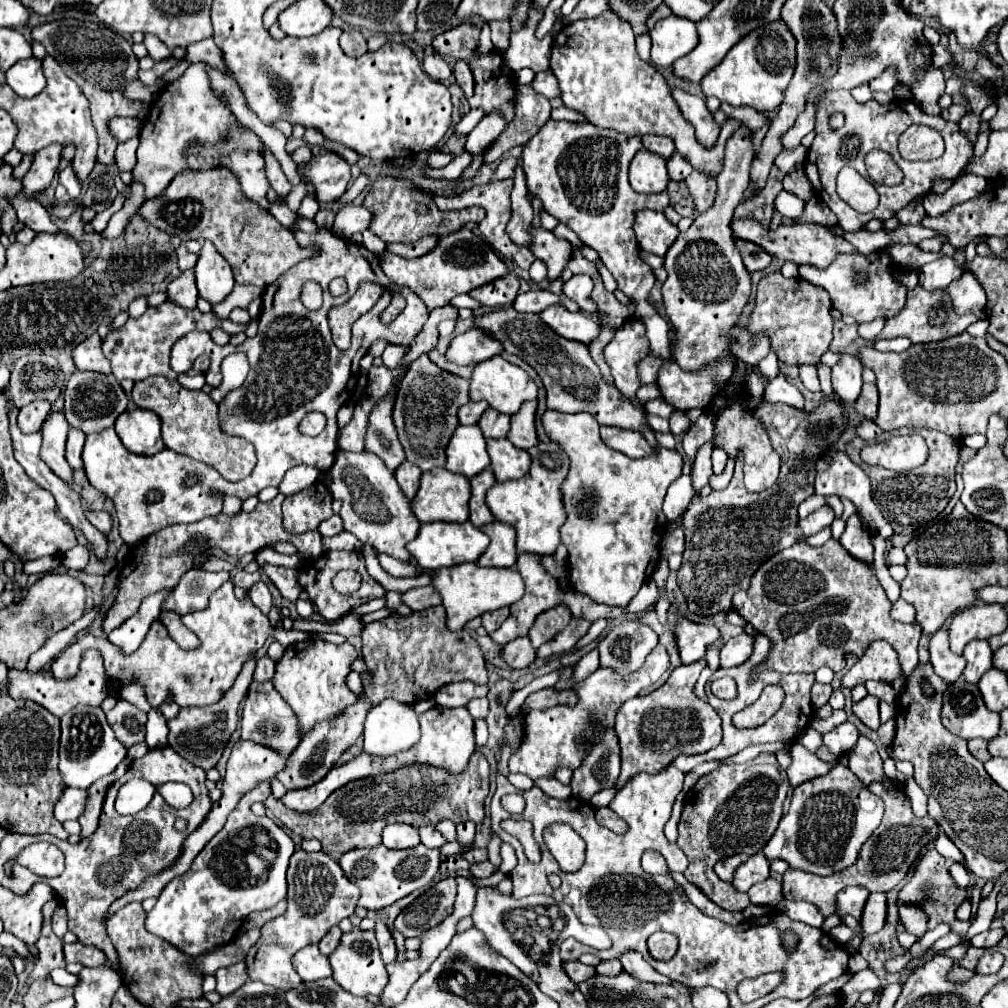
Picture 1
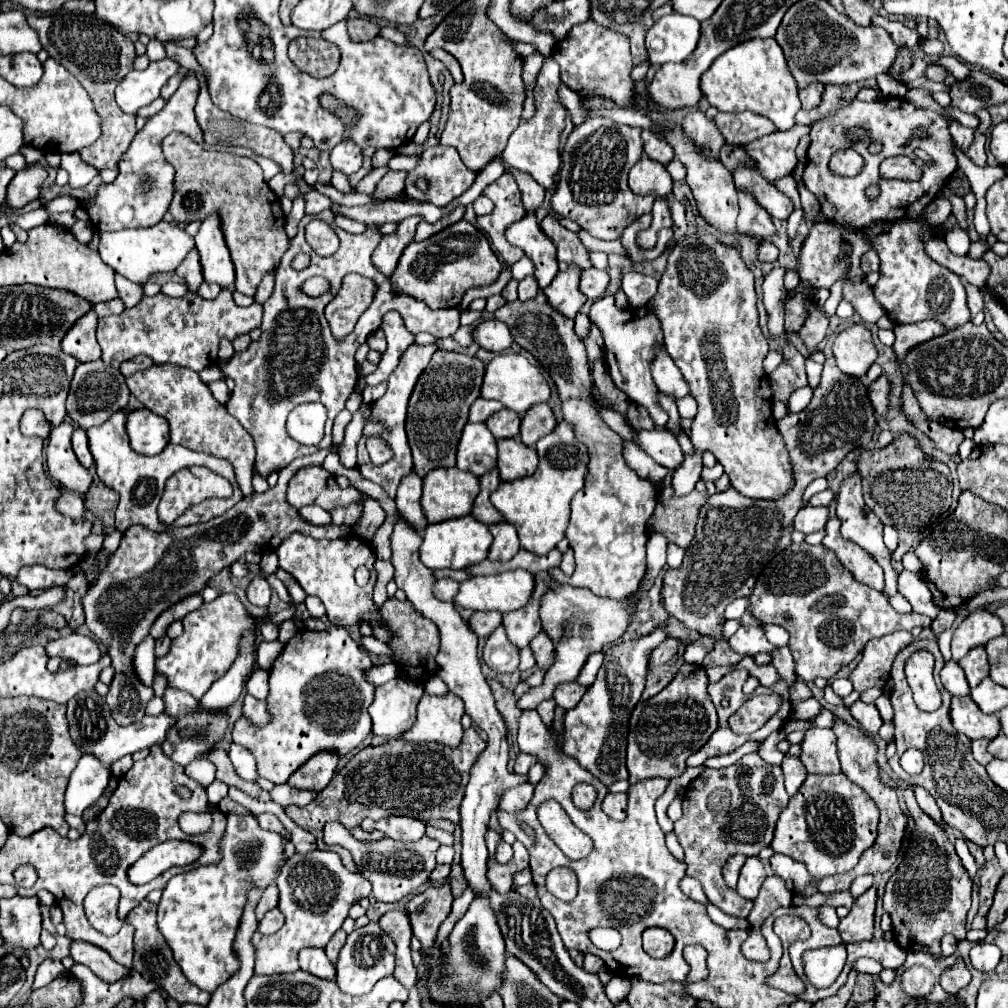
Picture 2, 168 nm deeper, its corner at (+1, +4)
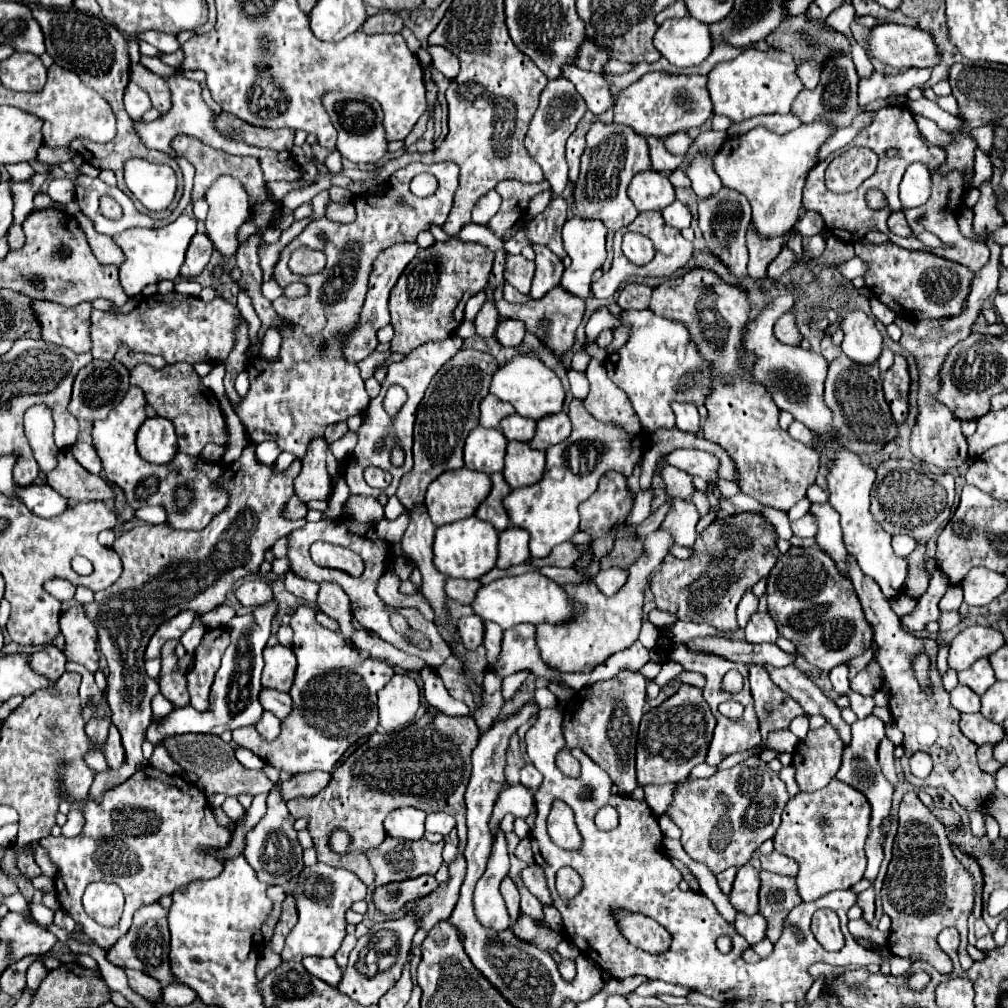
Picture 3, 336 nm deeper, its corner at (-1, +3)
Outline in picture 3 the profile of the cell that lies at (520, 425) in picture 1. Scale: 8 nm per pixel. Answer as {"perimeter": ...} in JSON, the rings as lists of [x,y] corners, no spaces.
{"perimeter":[[[554,413],[536,421],[536,435],[530,441],[532,449],[544,451],[548,445],[564,441],[572,431],[570,419],[566,413]]]}

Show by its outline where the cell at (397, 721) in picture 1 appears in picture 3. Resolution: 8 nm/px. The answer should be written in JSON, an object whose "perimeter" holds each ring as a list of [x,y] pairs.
{"perimeter":[[[394,675],[378,693],[380,727],[386,733],[402,731],[416,719],[420,707],[420,687],[408,675]]]}

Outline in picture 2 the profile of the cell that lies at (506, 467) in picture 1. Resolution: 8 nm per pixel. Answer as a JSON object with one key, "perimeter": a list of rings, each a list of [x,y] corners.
{"perimeter":[[[516,438],[498,440],[498,470],[504,482],[530,476],[538,468],[536,448],[524,446]]]}

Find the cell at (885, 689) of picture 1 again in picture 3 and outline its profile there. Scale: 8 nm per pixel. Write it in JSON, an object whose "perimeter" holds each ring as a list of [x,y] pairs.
{"perimeter":[[[850,691],[848,697],[850,697],[850,709],[856,713],[858,719],[872,713],[872,709],[874,709],[874,699],[872,697],[862,697],[862,695],[854,693],[854,691]]]}

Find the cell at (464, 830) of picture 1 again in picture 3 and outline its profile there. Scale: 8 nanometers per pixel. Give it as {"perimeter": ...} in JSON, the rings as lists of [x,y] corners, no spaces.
{"perimeter":[[[422,875],[422,877],[410,879],[410,881],[402,881],[398,885],[376,887],[372,893],[372,899],[380,913],[394,915],[394,913],[402,911],[406,907],[406,903],[418,901],[418,897],[424,897],[426,893],[430,893],[430,889],[434,889],[434,885],[438,885],[434,875]]]}

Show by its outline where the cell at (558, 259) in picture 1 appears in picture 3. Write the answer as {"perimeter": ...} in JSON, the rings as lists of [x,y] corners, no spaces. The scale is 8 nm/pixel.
{"perimeter":[[[532,245],[532,249],[536,253],[536,273],[534,273],[530,295],[538,299],[538,297],[544,297],[550,289],[554,289],[560,283],[564,265],[544,245]]]}

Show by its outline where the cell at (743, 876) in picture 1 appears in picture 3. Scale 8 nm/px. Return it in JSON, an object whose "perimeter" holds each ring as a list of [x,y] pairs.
{"perimeter":[[[742,865],[738,869],[734,889],[730,893],[730,903],[744,911],[746,915],[758,913],[758,891],[760,891],[760,871],[752,865]]]}

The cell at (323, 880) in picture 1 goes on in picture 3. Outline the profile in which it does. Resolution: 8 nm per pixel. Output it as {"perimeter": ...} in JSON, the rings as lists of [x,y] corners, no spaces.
{"perimeter":[[[326,863],[304,867],[302,873],[292,877],[288,883],[288,895],[296,901],[298,923],[288,933],[280,959],[300,963],[308,955],[332,957],[346,935],[346,911],[352,907],[352,903],[364,899],[366,893],[366,885],[348,869],[338,869]]]}

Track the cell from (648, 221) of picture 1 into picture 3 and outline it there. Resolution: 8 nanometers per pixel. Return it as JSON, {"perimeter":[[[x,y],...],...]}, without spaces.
{"perimeter":[[[678,199],[674,203],[670,203],[664,211],[662,211],[662,217],[666,221],[666,225],[670,227],[676,227],[676,229],[684,229],[684,227],[690,227],[690,221],[692,221],[692,215],[690,215],[690,209],[680,203]]]}

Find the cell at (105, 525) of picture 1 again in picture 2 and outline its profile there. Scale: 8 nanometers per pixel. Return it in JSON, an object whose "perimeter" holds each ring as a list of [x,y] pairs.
{"perimeter":[[[60,490],[60,496],[56,498],[56,510],[64,516],[78,520],[84,516],[84,502],[78,494],[70,494],[66,490]]]}

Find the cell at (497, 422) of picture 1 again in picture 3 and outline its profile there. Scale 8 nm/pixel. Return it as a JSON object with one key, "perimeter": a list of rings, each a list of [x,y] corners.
{"perimeter":[[[518,413],[504,417],[500,421],[500,429],[504,433],[504,437],[516,439],[516,441],[530,441],[534,437],[534,429],[536,429],[536,421],[528,419],[528,417],[520,417]]]}

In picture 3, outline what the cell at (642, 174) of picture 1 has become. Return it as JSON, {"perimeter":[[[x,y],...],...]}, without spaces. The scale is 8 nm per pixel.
{"perimeter":[[[648,169],[634,175],[628,187],[628,197],[638,211],[662,211],[674,201],[674,187],[668,181],[668,175]]]}

